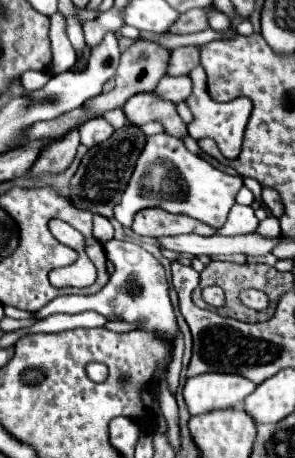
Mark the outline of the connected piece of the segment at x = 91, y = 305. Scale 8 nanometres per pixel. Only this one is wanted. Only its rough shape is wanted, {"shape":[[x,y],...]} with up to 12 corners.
{"shape":[[135,242],[103,244],[115,272],[93,296],[59,296],[33,314],[141,320],[175,340],[165,268]]}

